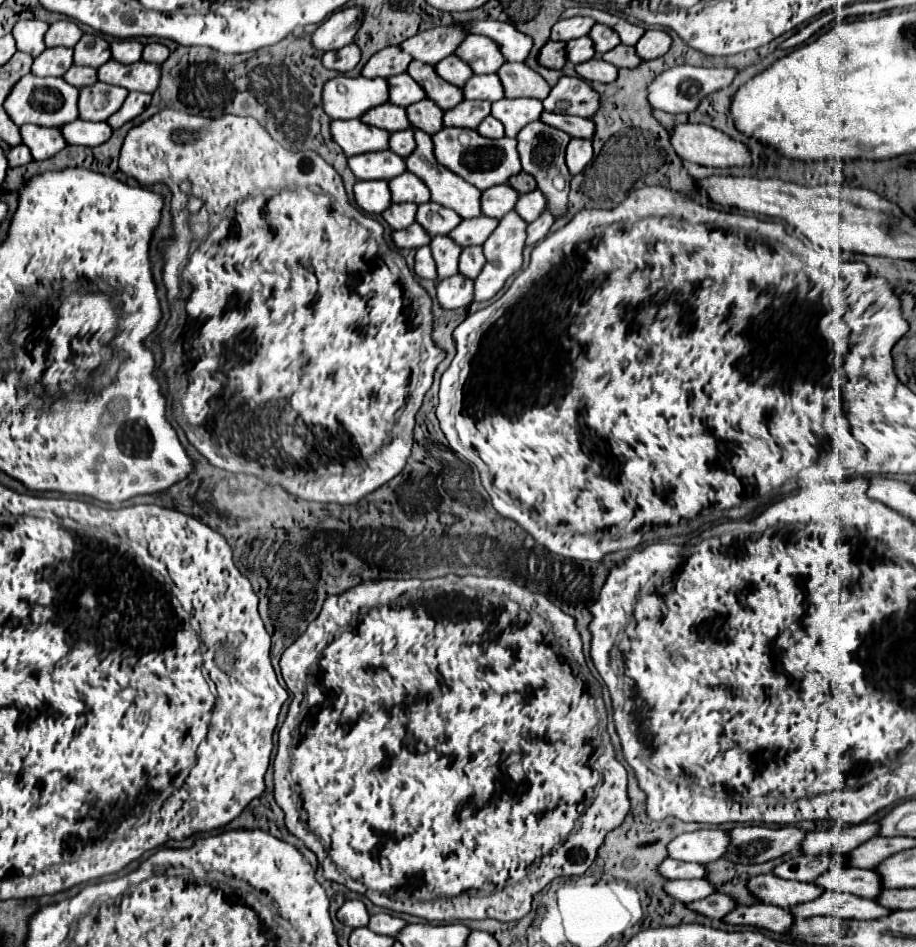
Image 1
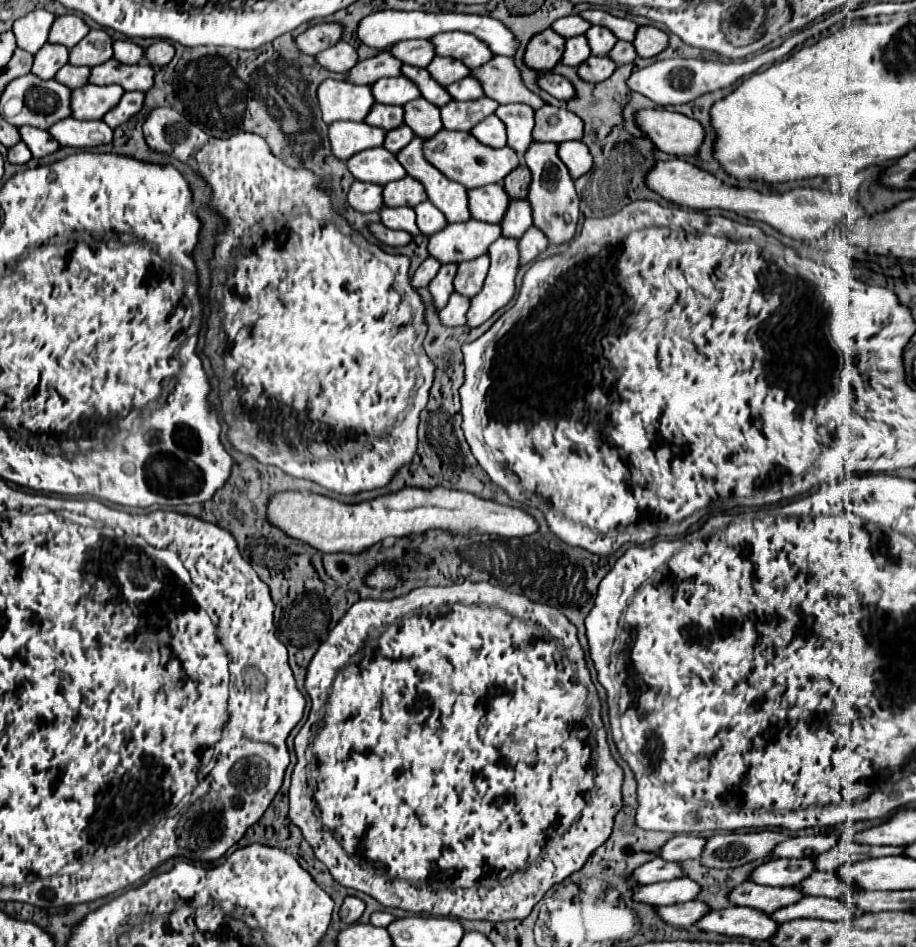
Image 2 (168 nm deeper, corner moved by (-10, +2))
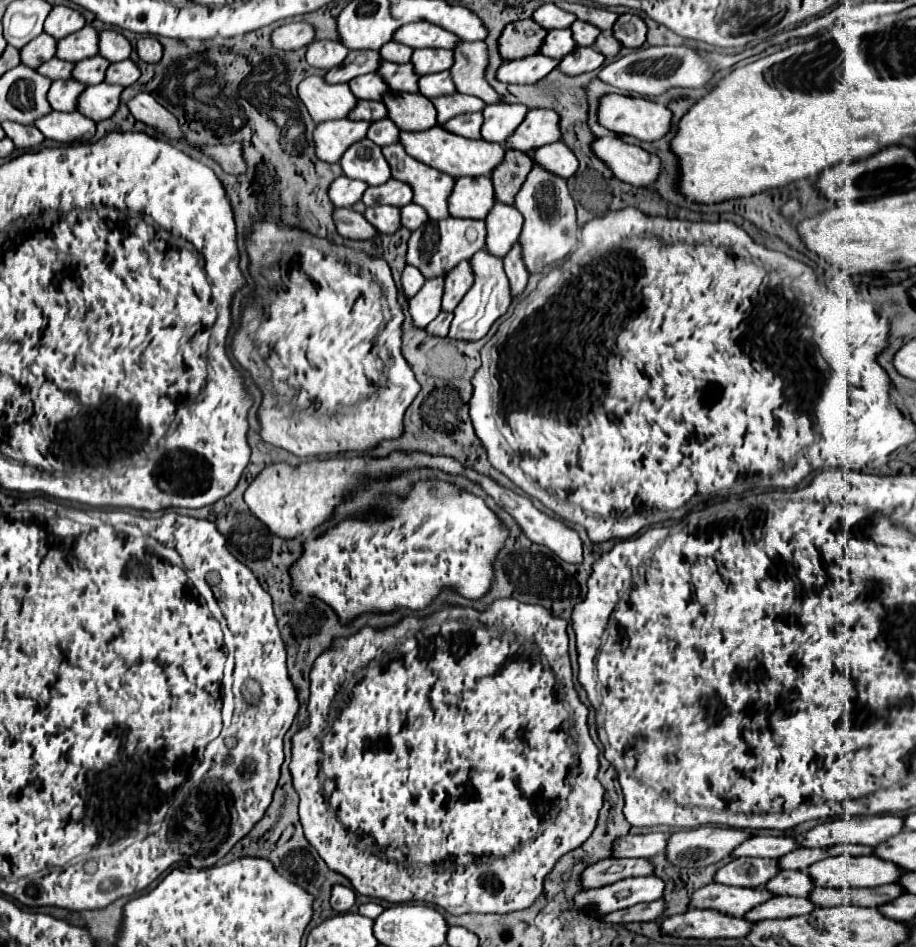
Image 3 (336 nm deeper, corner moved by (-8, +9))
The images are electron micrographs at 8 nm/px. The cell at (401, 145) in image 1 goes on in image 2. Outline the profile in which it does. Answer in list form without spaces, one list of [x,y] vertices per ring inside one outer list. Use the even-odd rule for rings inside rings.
[[[401,125],[397,129],[391,129],[385,133],[385,143],[383,147],[389,149],[391,153],[399,153],[399,149],[403,149],[415,135],[411,133],[411,129],[407,125]]]

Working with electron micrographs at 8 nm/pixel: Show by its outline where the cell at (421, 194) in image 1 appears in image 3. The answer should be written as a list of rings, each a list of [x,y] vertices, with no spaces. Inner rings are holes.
[[[391,178],[389,182],[381,184],[381,186],[369,186],[363,194],[363,202],[367,206],[379,206],[379,204],[391,204],[391,206],[405,206],[413,200],[413,190],[409,190],[409,186],[405,186],[405,182],[397,182],[395,178]]]

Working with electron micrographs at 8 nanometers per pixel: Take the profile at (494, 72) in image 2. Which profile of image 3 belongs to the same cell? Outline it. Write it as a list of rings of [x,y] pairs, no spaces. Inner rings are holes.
[[[459,42],[455,48],[455,64],[451,66],[451,76],[457,92],[471,94],[487,104],[501,102],[501,94],[485,82],[485,70],[489,66],[489,52],[485,42]]]

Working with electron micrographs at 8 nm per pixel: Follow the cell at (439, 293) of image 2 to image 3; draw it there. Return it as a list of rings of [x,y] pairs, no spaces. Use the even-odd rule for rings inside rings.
[[[429,278],[423,288],[409,300],[409,312],[415,326],[425,328],[439,314],[443,284],[445,278]]]

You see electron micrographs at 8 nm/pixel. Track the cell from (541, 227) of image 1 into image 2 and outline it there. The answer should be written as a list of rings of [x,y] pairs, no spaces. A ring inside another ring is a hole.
[[[535,227],[527,229],[527,233],[519,239],[519,265],[527,265],[537,259],[547,249],[547,237],[539,233]]]

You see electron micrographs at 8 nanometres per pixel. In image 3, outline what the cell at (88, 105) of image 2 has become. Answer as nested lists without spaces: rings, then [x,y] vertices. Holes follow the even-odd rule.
[[[73,78],[65,82],[53,82],[49,90],[49,104],[59,112],[77,112],[77,98],[85,88],[87,86],[81,86],[81,82],[73,82]]]

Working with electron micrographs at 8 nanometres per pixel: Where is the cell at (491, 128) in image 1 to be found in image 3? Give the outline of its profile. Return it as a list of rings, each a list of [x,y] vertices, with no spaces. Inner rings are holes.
[[[473,112],[473,114],[461,114],[457,118],[451,118],[443,128],[453,134],[461,134],[465,138],[481,138],[481,122],[485,122],[483,114]]]

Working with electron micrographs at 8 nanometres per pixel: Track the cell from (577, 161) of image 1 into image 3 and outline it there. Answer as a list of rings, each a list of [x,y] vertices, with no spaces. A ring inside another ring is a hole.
[[[561,140],[553,142],[549,146],[541,146],[541,150],[535,152],[535,160],[539,164],[543,164],[549,172],[563,176],[563,178],[571,178],[579,166],[577,156]]]

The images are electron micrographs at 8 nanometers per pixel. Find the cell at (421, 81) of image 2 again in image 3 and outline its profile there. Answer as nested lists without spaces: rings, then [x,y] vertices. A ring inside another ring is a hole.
[[[381,62],[379,70],[377,70],[385,82],[389,84],[391,90],[397,92],[419,92],[417,90],[417,74],[413,70],[413,64],[391,64],[391,62]]]

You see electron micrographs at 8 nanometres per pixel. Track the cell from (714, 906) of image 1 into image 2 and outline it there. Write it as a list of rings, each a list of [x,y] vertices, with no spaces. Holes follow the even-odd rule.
[[[697,899],[689,901],[689,903],[677,903],[677,905],[667,905],[667,907],[657,907],[655,909],[657,915],[661,917],[663,923],[673,925],[673,927],[685,927],[689,929],[697,917],[705,911],[709,911],[709,907]]]

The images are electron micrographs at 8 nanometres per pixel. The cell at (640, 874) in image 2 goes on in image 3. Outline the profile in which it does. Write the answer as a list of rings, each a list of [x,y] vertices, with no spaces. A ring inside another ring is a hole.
[[[609,858],[589,866],[583,872],[585,888],[601,888],[631,876],[651,876],[653,862],[647,858]]]

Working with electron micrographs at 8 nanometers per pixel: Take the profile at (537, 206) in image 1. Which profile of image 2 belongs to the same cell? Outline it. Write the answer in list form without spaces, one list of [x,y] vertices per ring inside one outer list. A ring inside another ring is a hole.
[[[511,201],[501,221],[501,235],[509,239],[521,239],[521,235],[531,227],[531,223],[531,207],[527,205],[527,201]]]

